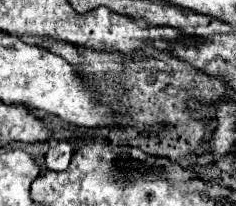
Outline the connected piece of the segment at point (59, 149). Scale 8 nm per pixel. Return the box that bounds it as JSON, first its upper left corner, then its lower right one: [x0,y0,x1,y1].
[45,142,73,172]

